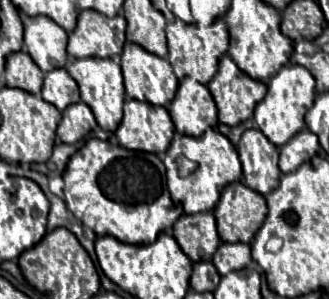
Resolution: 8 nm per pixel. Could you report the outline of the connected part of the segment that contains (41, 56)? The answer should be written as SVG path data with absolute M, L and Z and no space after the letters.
M46 16L24 18L24 44L42 72L66 66L66 42L66 30L62 30L54 20Z

